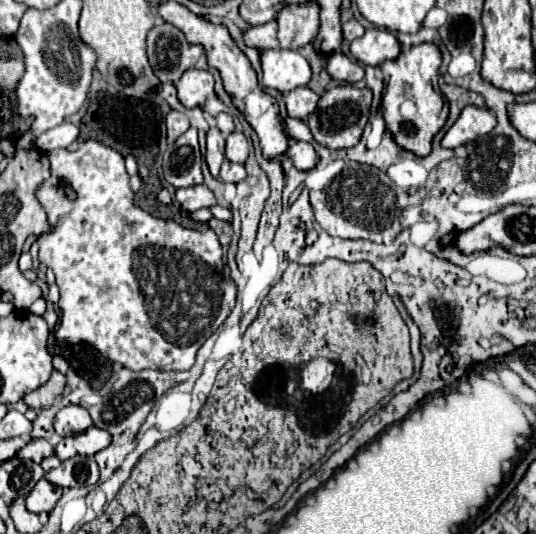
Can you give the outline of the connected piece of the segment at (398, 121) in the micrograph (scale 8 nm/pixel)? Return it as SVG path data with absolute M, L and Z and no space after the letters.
M435 44L411 46L407 50L401 50L395 60L381 64L385 76L381 114L395 142L405 150L415 152L417 156L427 156L431 152L431 140L443 128L449 114L449 104L439 92L439 66L441 52Z

